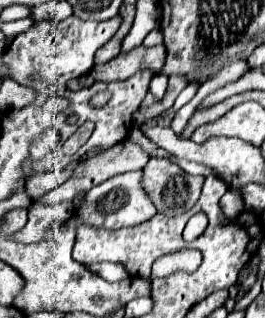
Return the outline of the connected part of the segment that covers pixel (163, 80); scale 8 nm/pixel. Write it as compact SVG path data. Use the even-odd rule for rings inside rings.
M163 74L155 75L149 86L149 91L159 100L165 95L168 87L168 77Z

